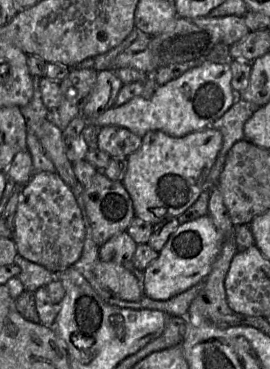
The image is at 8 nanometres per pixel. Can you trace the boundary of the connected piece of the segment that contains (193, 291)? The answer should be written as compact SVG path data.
M202 282L168 300L153 300L143 295L138 301L126 301L119 298L112 298L108 299L107 302L120 308L161 310L169 316L189 318L188 310L190 304L201 289Z

